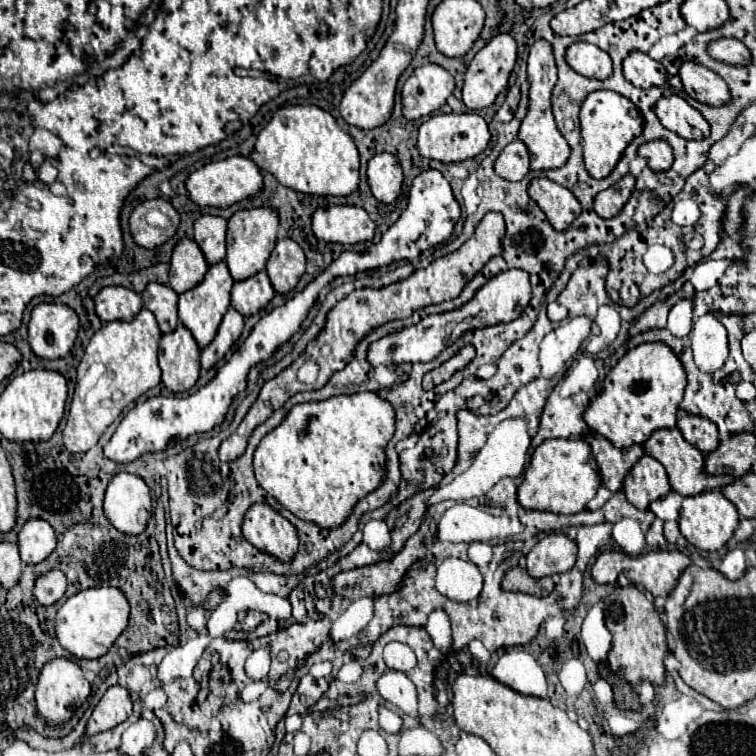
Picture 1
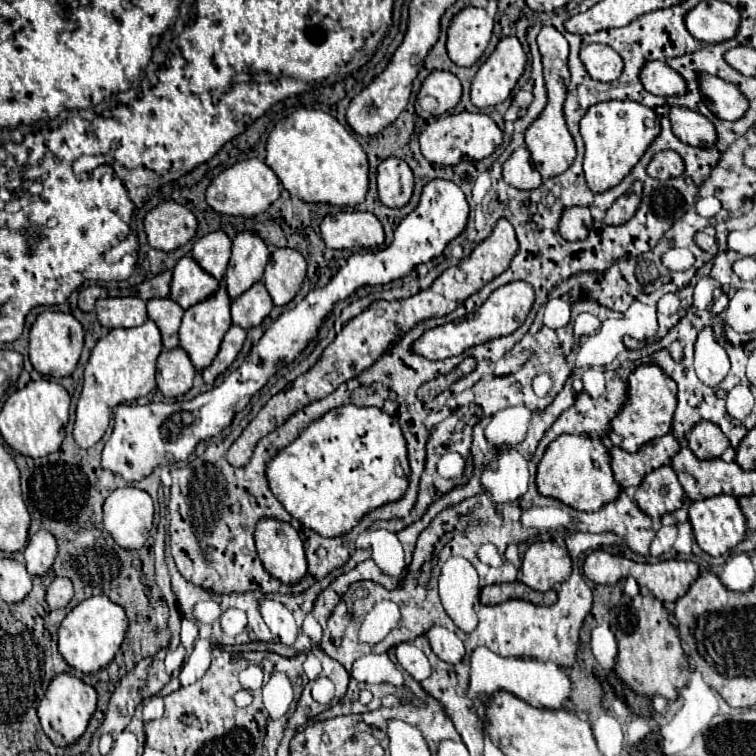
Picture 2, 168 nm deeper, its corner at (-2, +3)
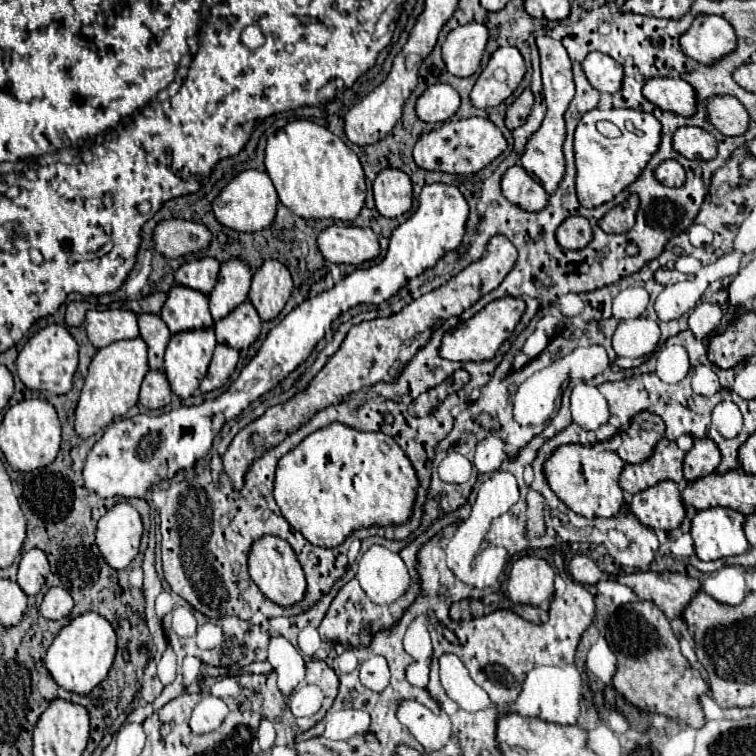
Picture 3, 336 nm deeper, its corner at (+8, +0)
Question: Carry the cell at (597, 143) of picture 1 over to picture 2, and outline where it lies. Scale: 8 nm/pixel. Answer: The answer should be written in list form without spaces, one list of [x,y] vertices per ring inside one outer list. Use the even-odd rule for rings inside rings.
[[[610,100],[592,106],[580,120],[580,134],[586,146],[584,174],[592,192],[606,192],[618,186],[644,156],[660,134],[660,120],[654,110],[632,100]]]

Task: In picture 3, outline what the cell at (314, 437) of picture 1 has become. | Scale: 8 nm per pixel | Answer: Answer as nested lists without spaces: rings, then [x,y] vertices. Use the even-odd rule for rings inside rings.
[[[332,423],[310,433],[278,461],[274,477],[274,499],[282,511],[282,517],[312,545],[336,547],[360,527],[404,523],[412,515],[416,487],[416,471],[392,437],[376,431],[358,431],[344,423]]]

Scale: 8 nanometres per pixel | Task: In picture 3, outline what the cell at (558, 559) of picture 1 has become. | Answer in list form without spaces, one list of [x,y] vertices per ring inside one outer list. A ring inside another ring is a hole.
[[[520,557],[508,577],[508,595],[514,603],[542,605],[554,595],[554,569],[546,559]]]

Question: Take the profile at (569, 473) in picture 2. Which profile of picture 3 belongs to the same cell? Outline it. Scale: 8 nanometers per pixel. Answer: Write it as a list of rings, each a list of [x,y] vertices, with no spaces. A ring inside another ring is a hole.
[[[568,443],[554,449],[544,463],[544,475],[554,495],[574,513],[584,517],[612,517],[620,511],[624,491],[618,485],[618,475],[626,463],[614,451],[596,451],[580,443]]]

